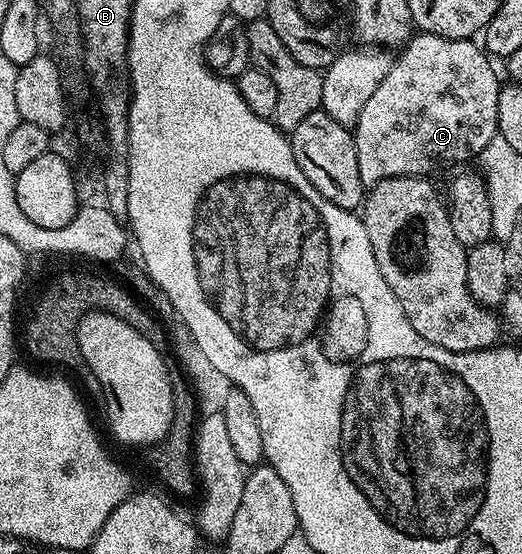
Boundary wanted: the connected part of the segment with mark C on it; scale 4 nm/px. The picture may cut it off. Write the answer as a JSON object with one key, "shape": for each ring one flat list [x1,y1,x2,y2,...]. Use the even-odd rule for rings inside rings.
{"shape":[[420,32,399,52,378,90,374,90,366,106,362,106,362,114,358,114,358,122,354,125,358,174,365,186,399,176,431,177,431,172,447,164,460,164,471,156,472,159,479,157,484,147,498,135,498,94,502,80,496,77,487,51,475,39,455,40]]}

